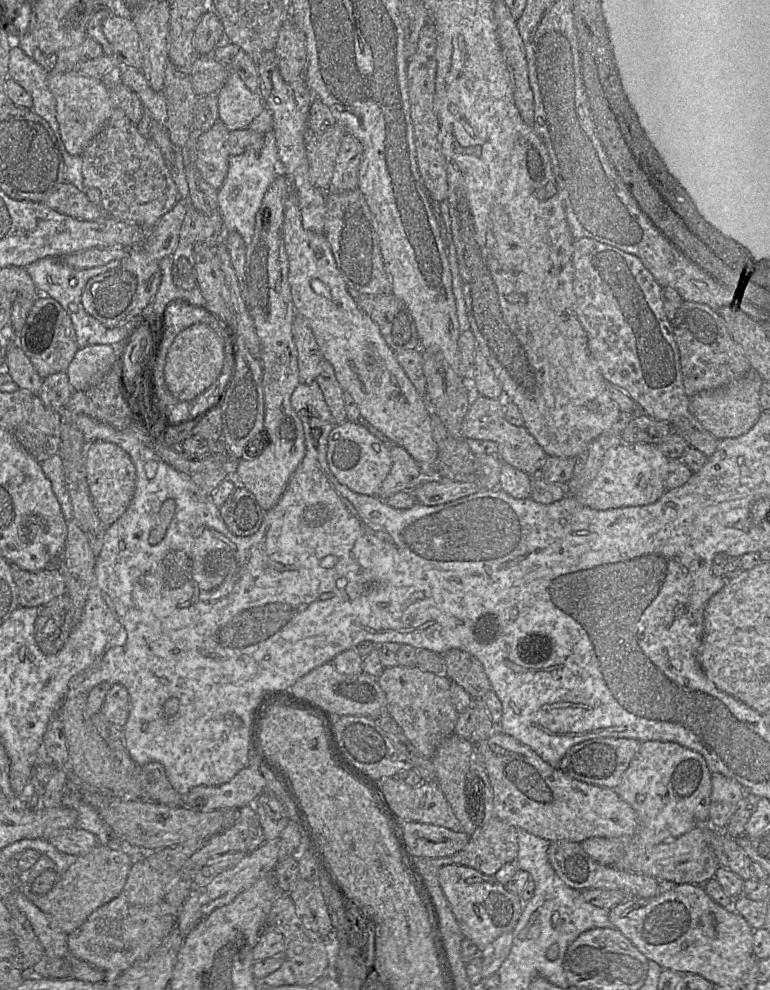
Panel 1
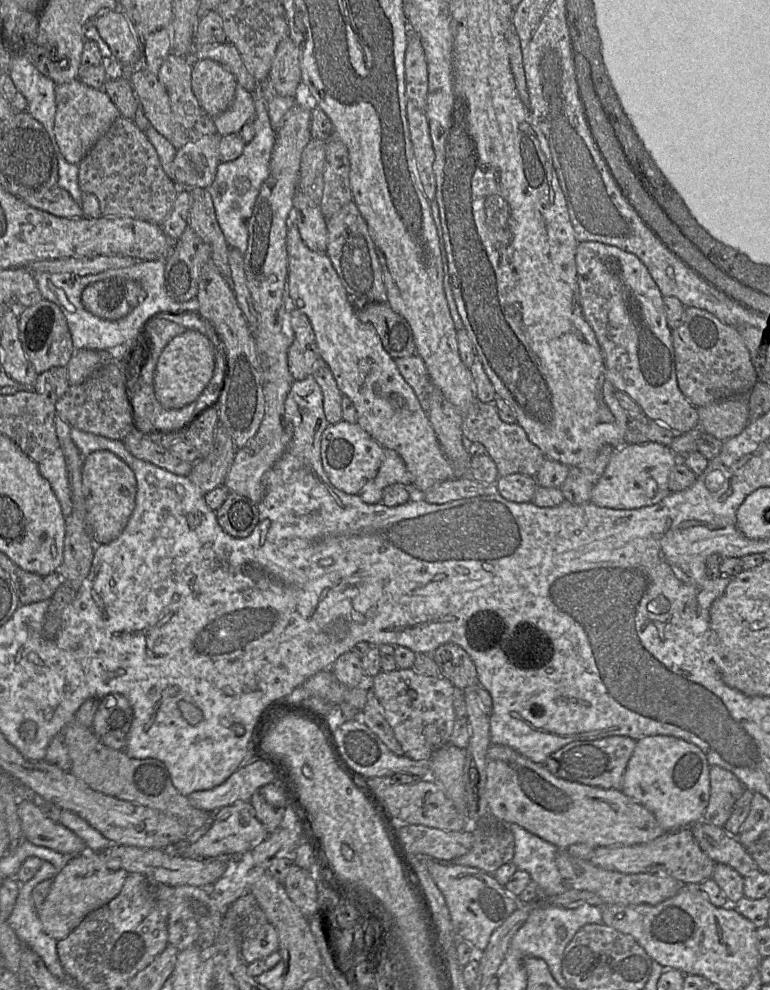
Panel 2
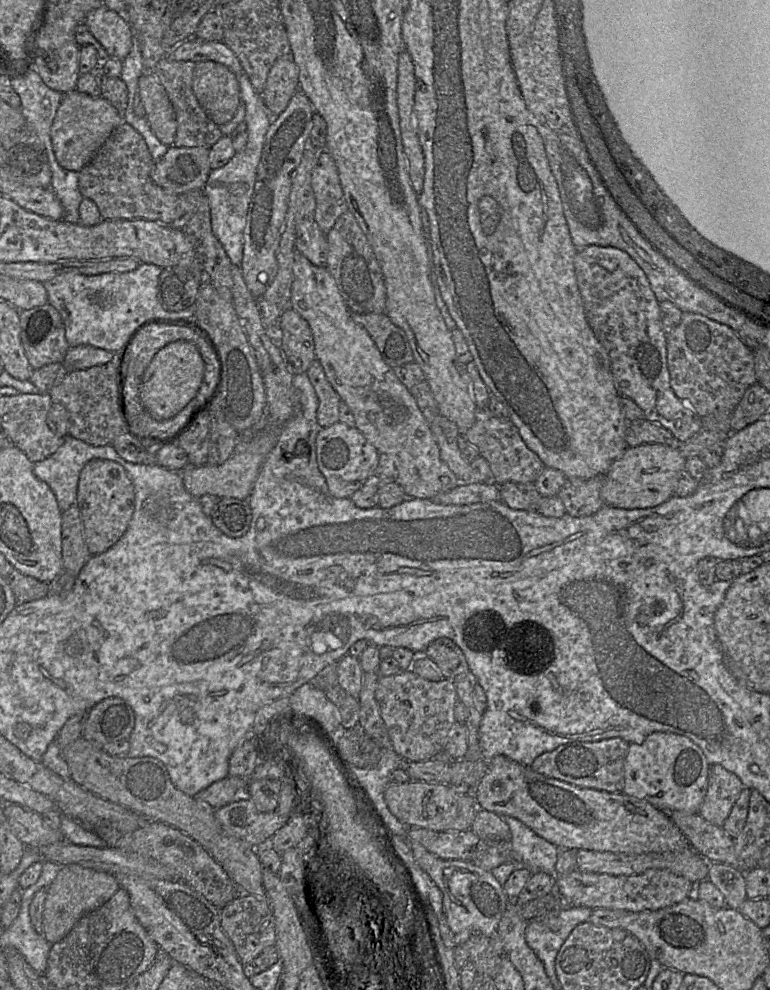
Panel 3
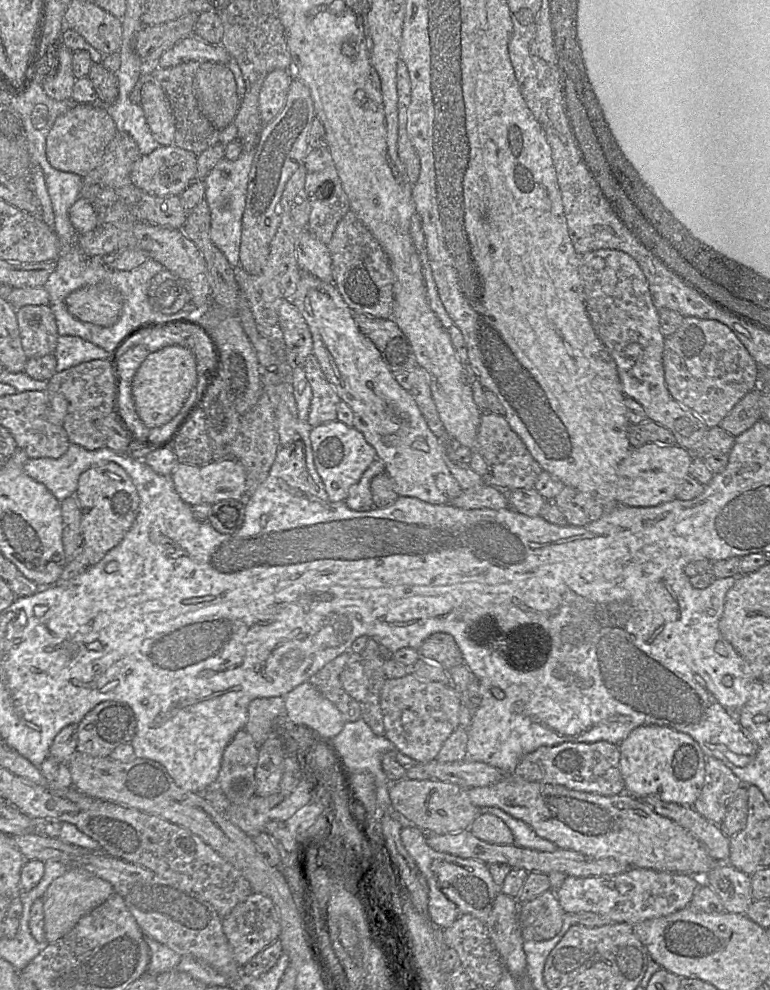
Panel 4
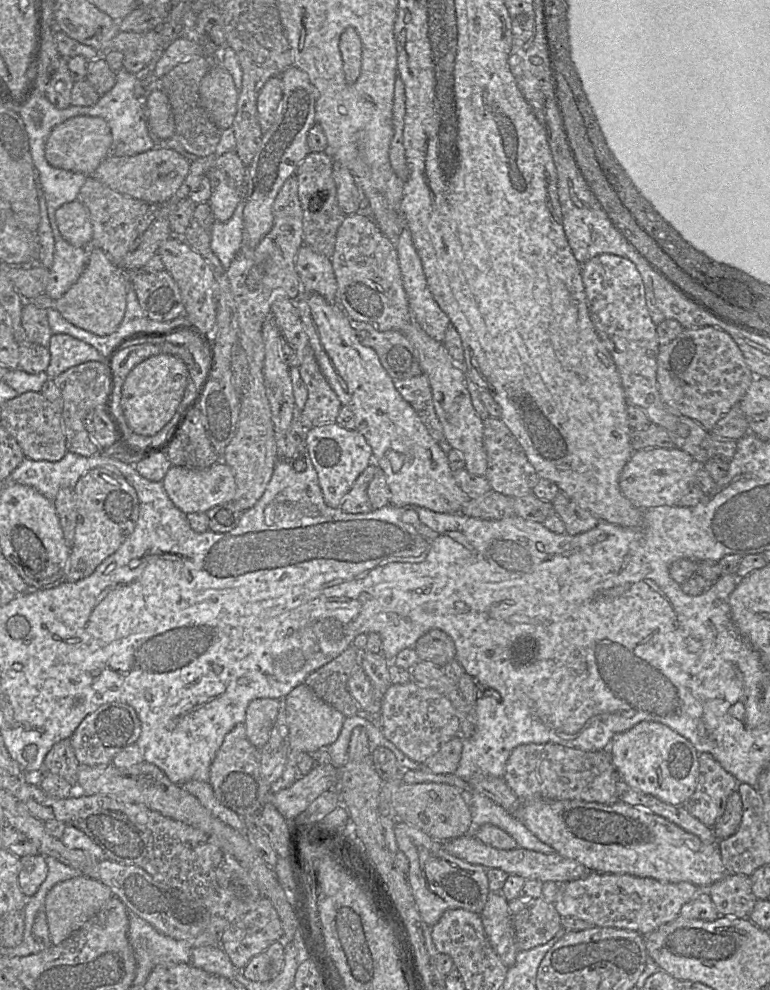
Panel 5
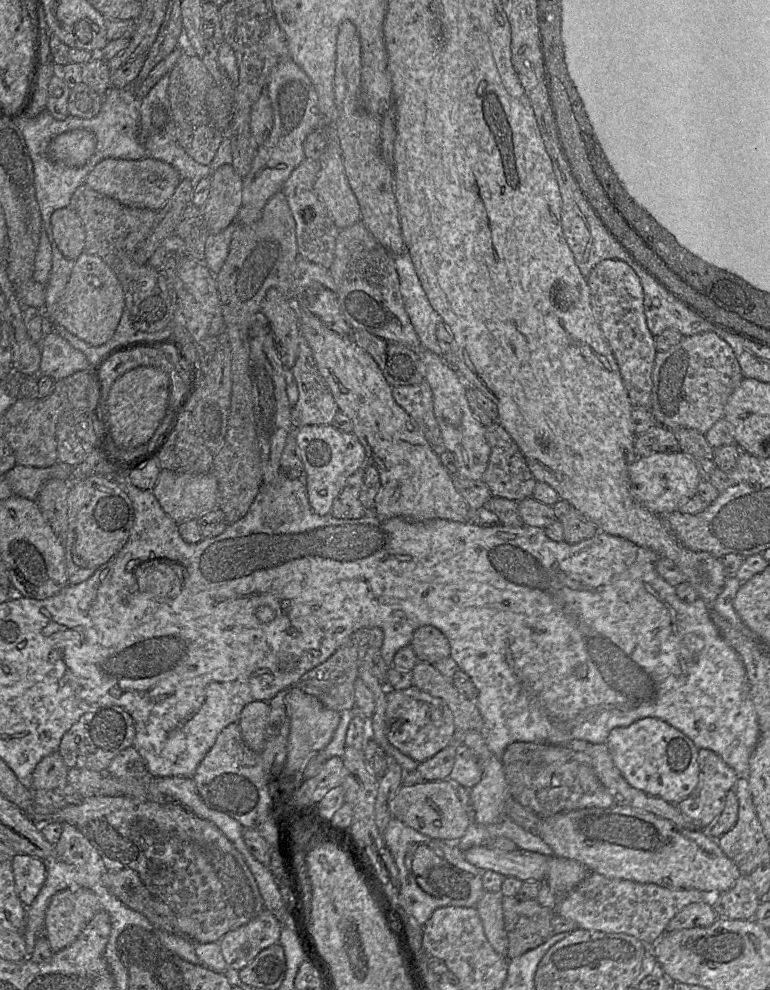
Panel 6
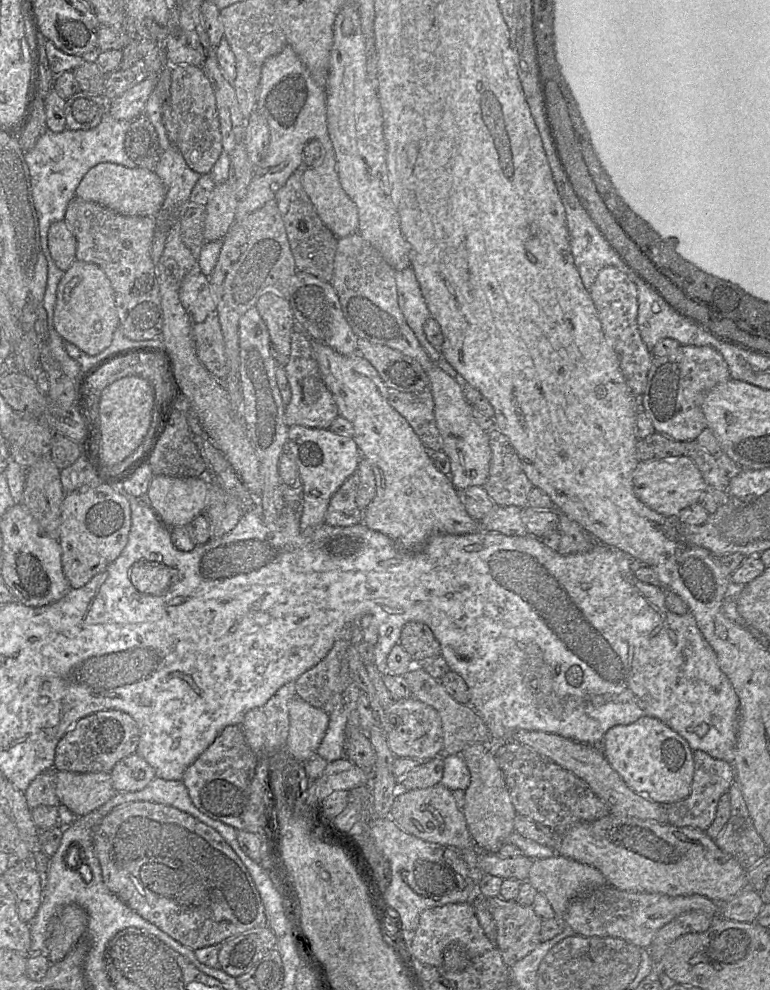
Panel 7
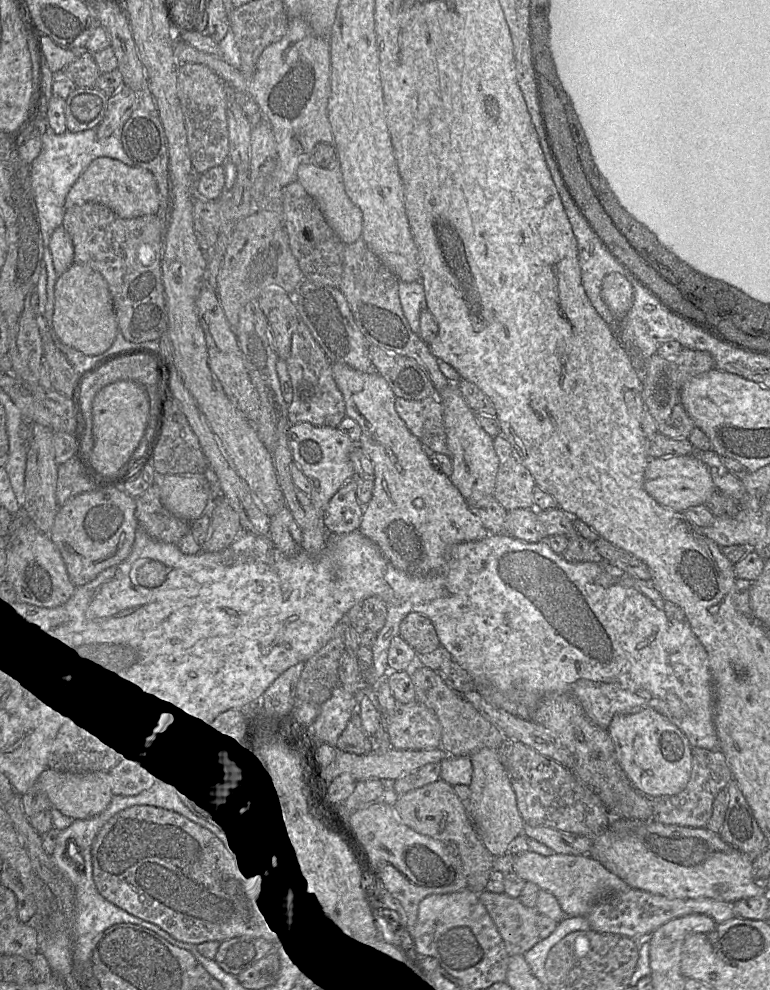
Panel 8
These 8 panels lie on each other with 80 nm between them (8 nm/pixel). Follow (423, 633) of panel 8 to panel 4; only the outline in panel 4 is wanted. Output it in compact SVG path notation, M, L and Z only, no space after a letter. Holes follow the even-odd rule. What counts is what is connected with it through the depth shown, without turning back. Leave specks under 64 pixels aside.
M437 632L426 638L418 649L420 658L435 663L448 671L464 664L463 655L454 638L444 632Z

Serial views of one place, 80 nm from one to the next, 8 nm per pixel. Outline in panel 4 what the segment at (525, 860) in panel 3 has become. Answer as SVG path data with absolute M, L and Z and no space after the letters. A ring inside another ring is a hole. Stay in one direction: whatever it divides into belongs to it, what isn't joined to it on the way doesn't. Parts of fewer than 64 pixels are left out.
M484 807L478 809L478 815L492 814L500 818L511 830L514 836L514 845L541 852L554 852L558 848L554 843L538 836L535 831L519 819L515 819L497 807Z

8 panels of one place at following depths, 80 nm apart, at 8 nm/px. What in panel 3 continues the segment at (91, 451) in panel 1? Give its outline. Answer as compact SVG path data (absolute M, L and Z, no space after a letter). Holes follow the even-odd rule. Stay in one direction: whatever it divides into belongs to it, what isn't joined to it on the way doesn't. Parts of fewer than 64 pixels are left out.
M94 459L81 470L77 487L84 537L91 555L108 550L125 533L135 509L134 485L122 465L112 460Z

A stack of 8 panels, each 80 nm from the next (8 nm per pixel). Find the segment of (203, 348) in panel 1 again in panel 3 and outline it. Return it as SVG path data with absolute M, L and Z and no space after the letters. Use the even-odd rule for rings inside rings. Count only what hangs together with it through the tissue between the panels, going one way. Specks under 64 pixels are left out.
M185 340L171 342L160 349L147 366L140 386L140 399L144 408L156 420L167 420L177 415L198 393L204 375L209 377L210 362L207 354L207 364L193 343Z

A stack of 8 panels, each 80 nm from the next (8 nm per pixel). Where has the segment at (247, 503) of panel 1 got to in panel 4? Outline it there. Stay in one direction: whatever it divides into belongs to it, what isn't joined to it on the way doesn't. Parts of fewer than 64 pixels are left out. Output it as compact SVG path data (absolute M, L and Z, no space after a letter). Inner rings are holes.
M227 499L212 505L208 521L220 533L233 534L243 525L246 500Z

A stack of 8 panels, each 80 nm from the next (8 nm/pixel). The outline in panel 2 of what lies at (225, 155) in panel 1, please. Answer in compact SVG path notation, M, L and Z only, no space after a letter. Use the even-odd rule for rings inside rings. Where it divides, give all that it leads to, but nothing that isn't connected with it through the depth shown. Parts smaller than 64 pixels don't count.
M205 135L177 149L172 163L172 181L180 188L208 188L214 181L221 136Z

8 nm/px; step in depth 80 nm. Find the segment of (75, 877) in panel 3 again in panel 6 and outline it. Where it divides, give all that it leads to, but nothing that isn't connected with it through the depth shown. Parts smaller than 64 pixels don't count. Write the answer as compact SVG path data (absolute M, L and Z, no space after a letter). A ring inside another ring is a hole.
M89 889L57 892L49 903L44 926L52 952L57 953L72 944L101 910L97 895Z

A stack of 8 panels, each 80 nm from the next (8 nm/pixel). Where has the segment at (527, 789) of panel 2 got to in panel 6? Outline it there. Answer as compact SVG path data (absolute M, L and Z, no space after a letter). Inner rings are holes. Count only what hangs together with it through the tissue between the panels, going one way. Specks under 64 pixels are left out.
M613 806L607 809L585 808L559 813L547 818L541 818L540 833L538 836L551 847L554 855L580 862L581 864L585 865L590 872L596 872L608 878L629 880L644 884L652 883L669 889L696 889L706 893L706 895L716 895L733 887L733 885L742 875L735 863L721 850L717 840L711 838L705 830L697 828L682 828L667 819L631 807Z

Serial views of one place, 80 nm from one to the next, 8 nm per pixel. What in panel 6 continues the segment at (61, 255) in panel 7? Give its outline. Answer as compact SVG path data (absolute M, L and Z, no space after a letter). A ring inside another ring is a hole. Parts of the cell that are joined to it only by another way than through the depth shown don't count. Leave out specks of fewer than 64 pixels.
M73 209L56 210L51 216L51 230L54 242L65 258L76 260L84 252L85 230Z

